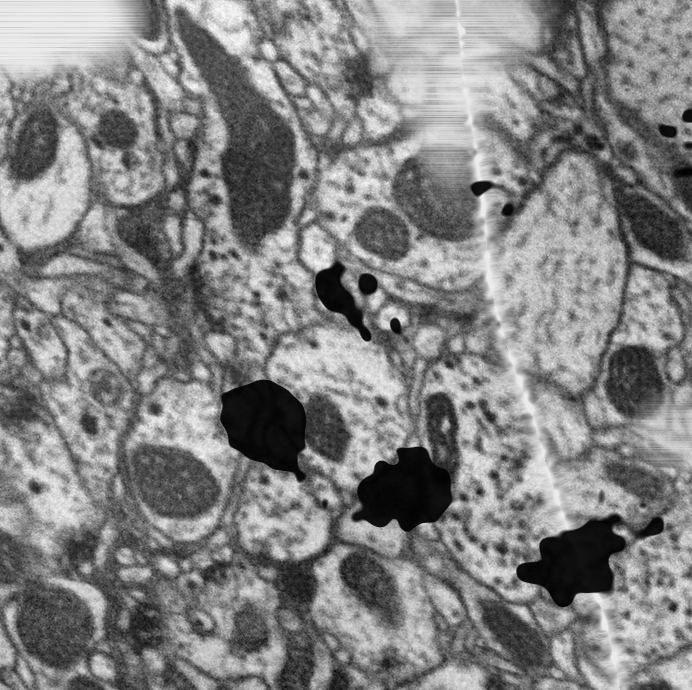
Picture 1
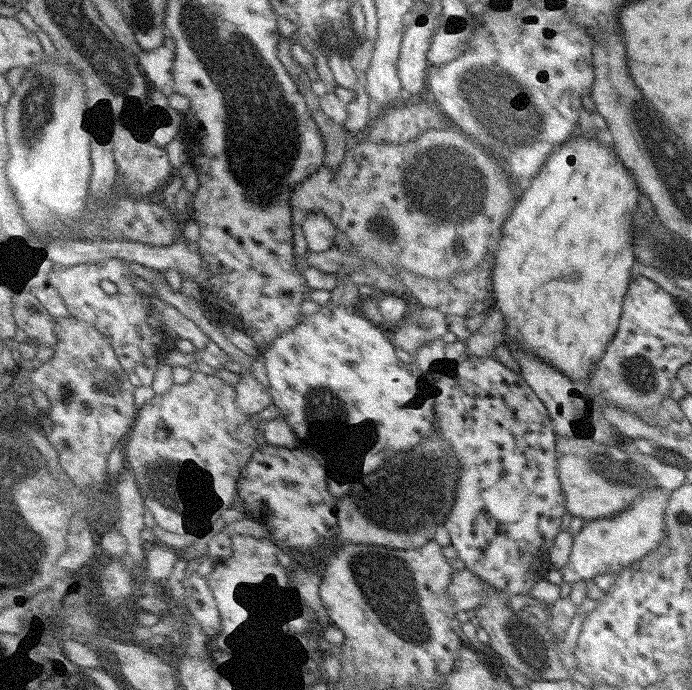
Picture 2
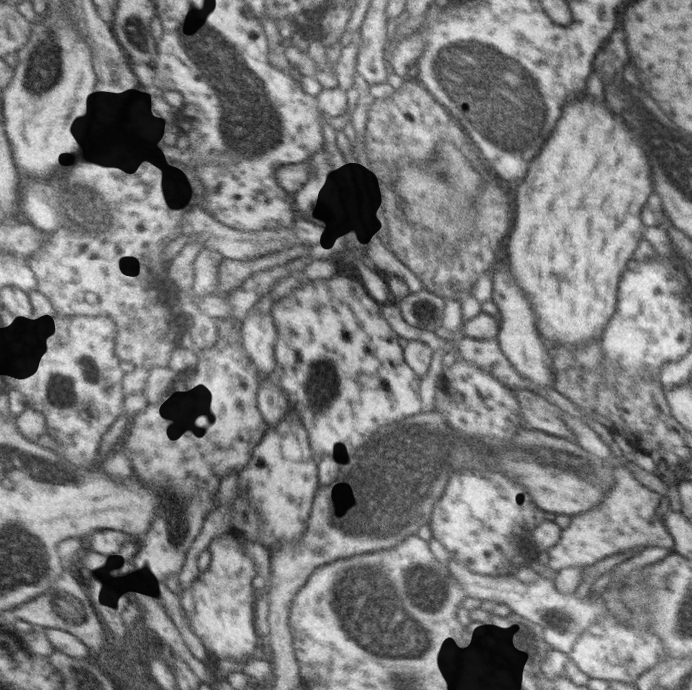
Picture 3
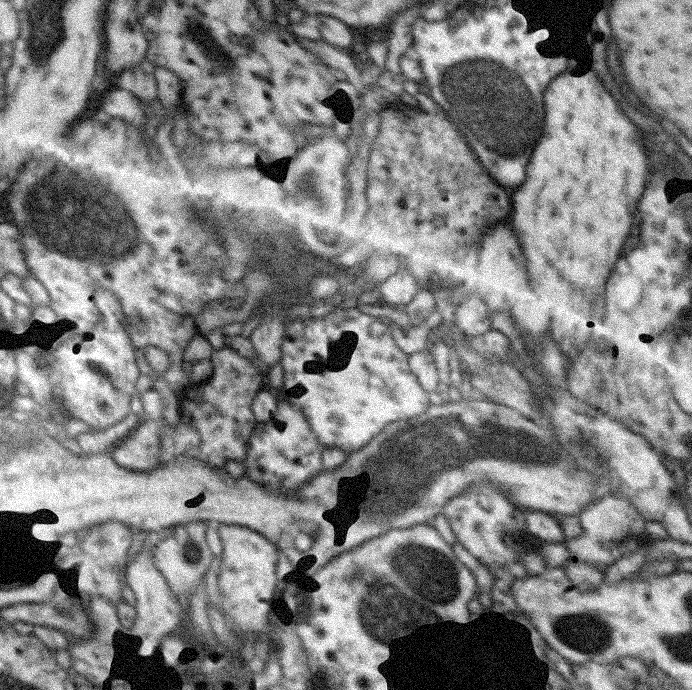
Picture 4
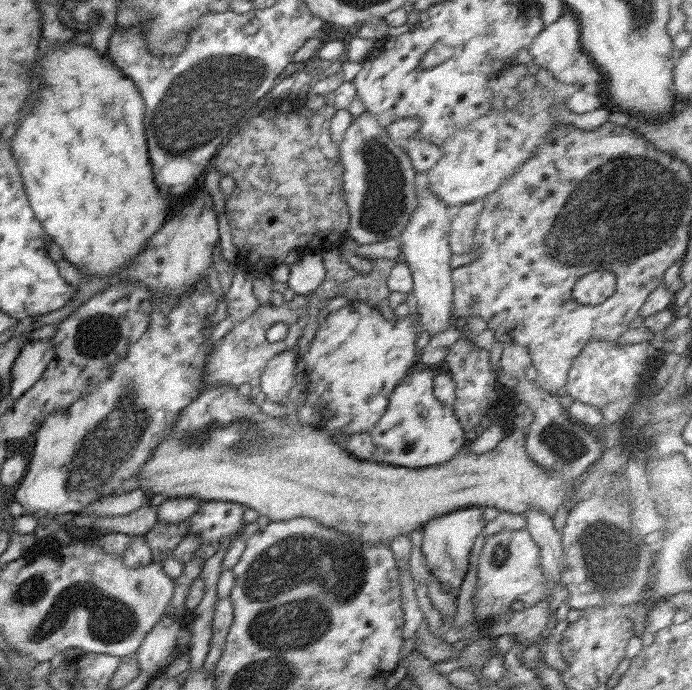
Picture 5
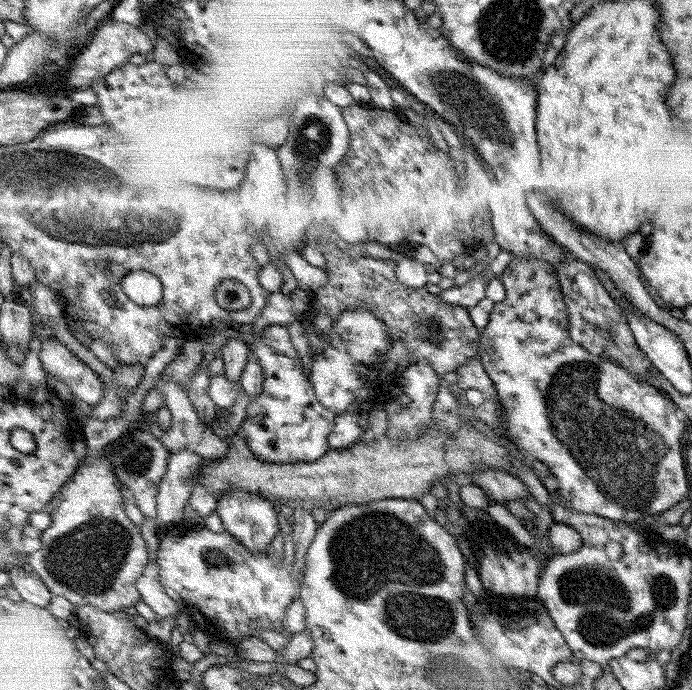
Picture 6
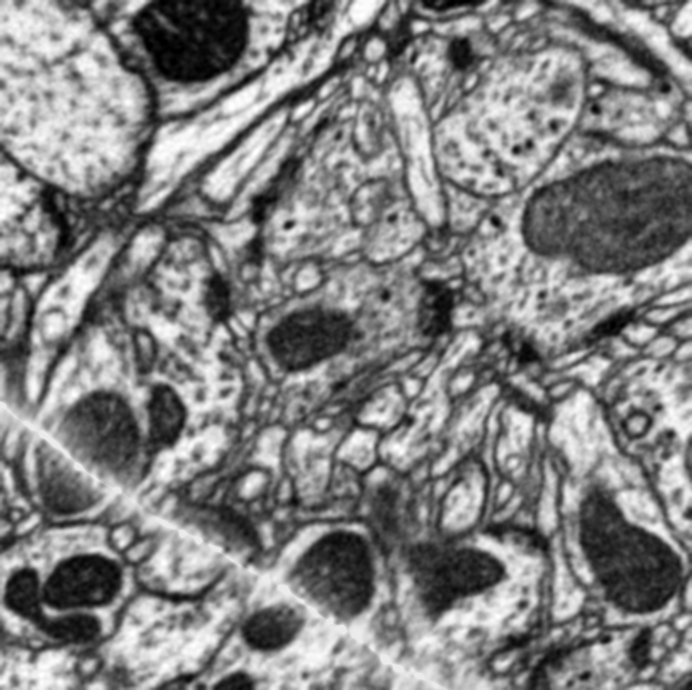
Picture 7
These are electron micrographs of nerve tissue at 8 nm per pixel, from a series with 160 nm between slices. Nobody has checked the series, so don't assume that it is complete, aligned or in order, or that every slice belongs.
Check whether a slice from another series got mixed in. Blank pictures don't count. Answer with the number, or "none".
none

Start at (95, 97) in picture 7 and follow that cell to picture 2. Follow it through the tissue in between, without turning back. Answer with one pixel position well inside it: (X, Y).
(560, 272)

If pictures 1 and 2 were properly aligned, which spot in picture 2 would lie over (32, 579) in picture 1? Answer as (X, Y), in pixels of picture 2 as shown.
(25, 576)

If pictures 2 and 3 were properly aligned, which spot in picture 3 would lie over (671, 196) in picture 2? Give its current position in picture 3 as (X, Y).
(670, 182)

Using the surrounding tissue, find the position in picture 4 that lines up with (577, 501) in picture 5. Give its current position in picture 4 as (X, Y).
(123, 506)

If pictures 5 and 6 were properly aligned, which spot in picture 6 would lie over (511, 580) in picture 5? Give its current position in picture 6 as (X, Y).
(194, 575)

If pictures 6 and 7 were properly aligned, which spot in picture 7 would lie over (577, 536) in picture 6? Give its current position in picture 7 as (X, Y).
(115, 539)

